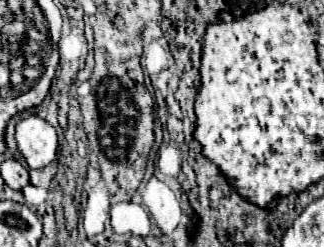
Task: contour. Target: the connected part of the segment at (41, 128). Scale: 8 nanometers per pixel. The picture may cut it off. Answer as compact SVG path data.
M31 114L23 118L17 128L17 144L19 152L25 156L29 168L45 168L57 158L57 132L55 128L39 118L37 114Z

